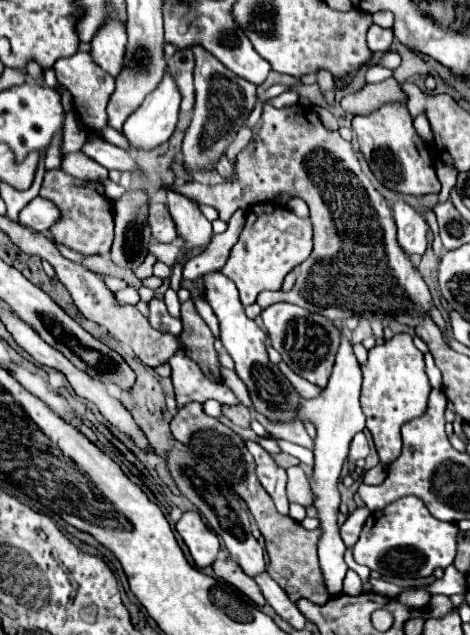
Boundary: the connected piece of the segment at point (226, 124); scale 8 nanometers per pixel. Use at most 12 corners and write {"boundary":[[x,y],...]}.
{"boundary":[[192,45],[196,105],[182,141],[188,173],[214,169],[256,87]]}

